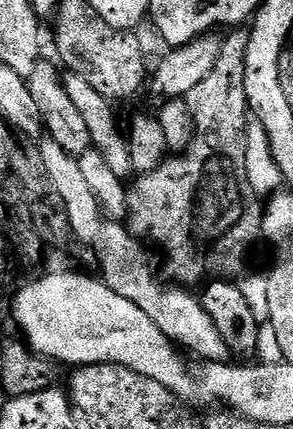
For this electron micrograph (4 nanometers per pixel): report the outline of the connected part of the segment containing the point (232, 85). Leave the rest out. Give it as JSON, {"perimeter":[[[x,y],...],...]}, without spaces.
{"perimeter":[[[235,28],[231,35],[223,38],[221,56],[213,64],[213,72],[187,93],[195,121],[195,138],[185,151],[174,156],[164,157],[163,163],[153,172],[142,175],[139,183],[129,190],[129,229],[136,238],[147,240],[151,237],[163,249],[167,257],[167,270],[176,283],[187,288],[195,288],[208,277],[215,280],[227,280],[243,266],[247,258],[247,249],[263,238],[264,203],[260,195],[253,192],[249,176],[245,172],[243,140],[249,129],[249,107],[245,92],[245,56],[249,52],[250,29]]]}

